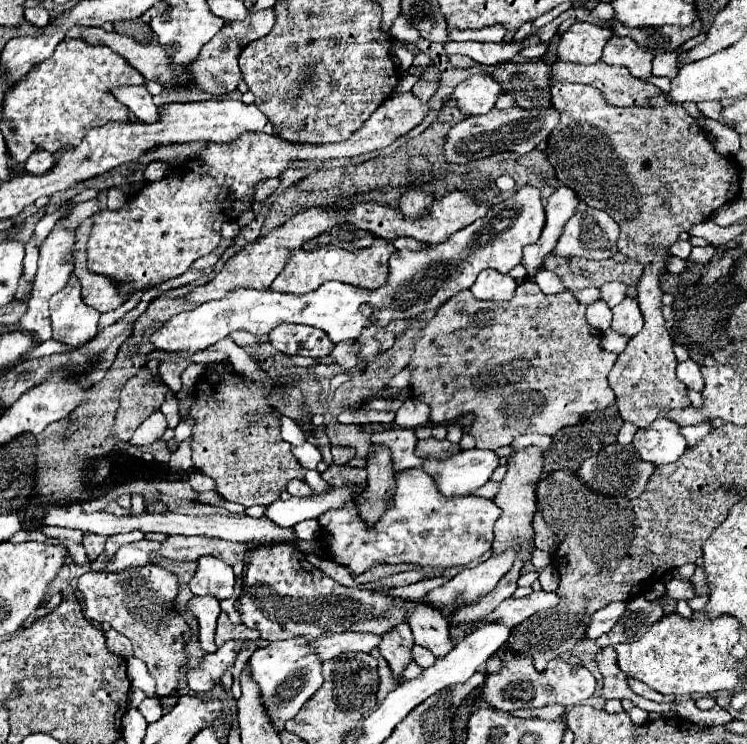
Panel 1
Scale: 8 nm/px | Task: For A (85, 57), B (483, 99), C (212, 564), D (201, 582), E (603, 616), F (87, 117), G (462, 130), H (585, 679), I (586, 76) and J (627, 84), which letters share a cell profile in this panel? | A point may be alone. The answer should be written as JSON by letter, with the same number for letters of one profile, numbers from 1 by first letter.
{"A":1,"B":2,"C":3,"D":3,"E":4,"F":1,"G":5,"H":6,"I":7,"J":7}

